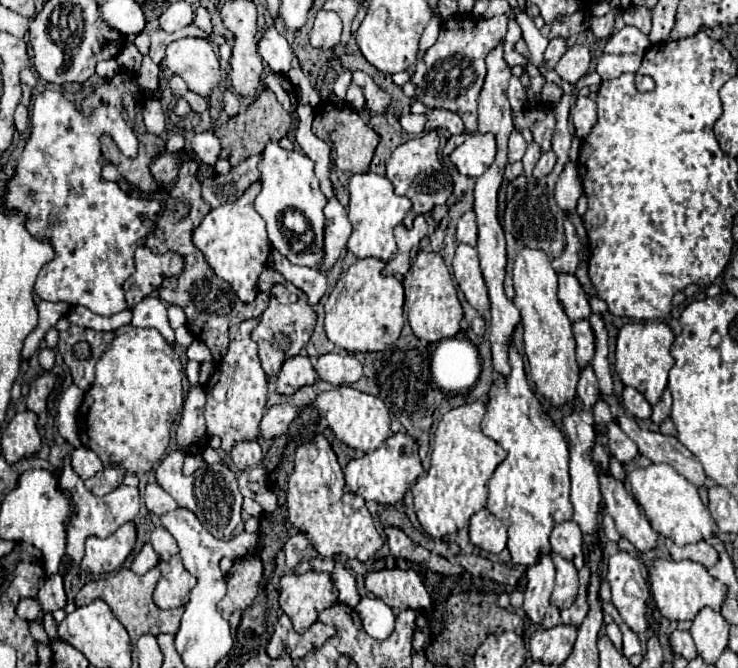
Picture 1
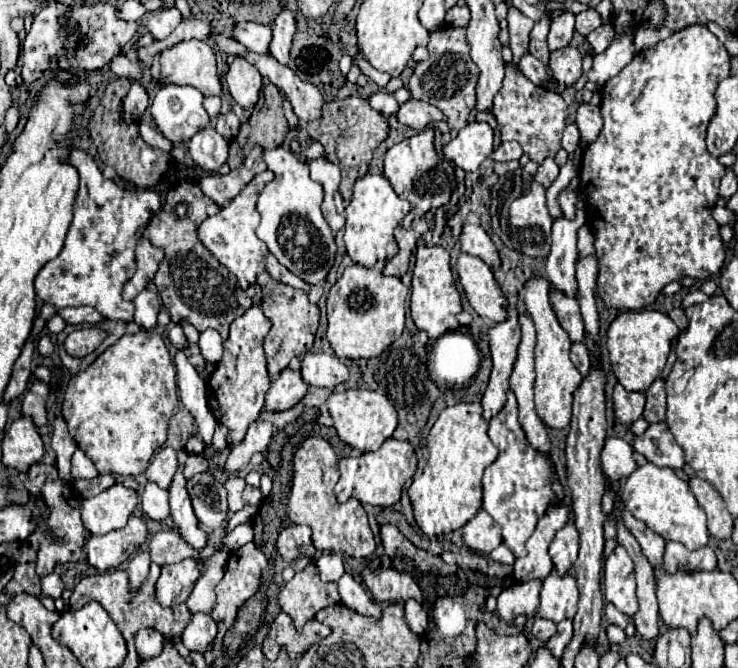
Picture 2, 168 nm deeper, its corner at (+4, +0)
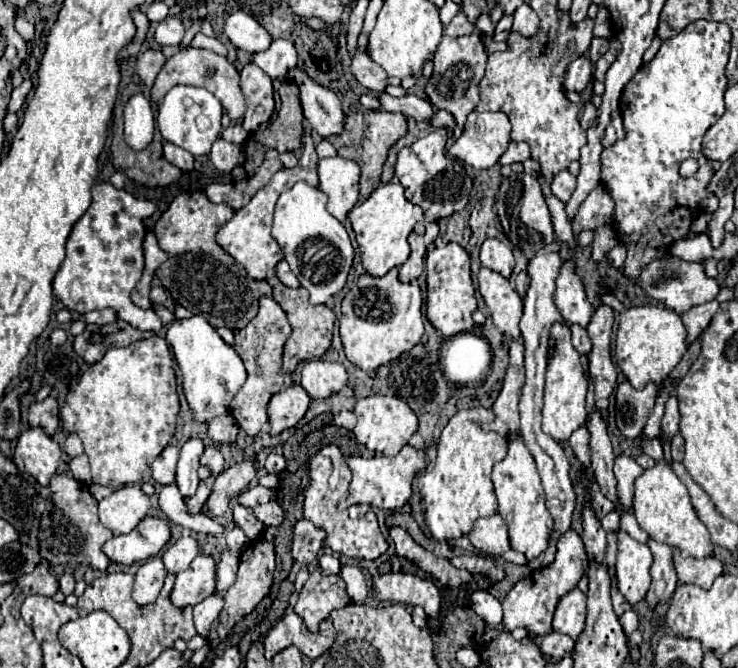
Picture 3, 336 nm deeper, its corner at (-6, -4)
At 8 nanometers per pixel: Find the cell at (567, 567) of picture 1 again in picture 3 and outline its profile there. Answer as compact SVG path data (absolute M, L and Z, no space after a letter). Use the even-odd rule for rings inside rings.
M577 587L559 599L553 611L553 629L559 633L577 639L583 631L585 615L587 615L587 595L581 593Z

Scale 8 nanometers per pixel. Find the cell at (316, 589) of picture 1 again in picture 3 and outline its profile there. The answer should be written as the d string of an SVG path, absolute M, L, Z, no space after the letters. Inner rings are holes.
M315 569L299 593L295 613L305 621L307 629L315 633L319 623L327 619L333 609L341 609L349 603L351 599L345 593L343 579L339 575L321 575L321 569Z

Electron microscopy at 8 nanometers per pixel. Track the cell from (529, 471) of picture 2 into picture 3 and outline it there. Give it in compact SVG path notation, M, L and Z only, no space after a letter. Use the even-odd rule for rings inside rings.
M507 437L507 457L499 463L495 463L491 481L495 485L495 495L499 501L497 513L507 521L509 525L509 539L511 547L519 553L523 553L527 559L537 557L547 549L547 541L551 535L553 519L545 507L545 491L539 479L539 471L535 467L533 455L527 451L523 437Z

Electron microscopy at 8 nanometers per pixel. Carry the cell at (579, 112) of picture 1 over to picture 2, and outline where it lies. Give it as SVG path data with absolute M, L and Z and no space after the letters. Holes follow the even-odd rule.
M581 105L577 111L577 119L575 119L579 131L581 131L581 139L585 139L585 143L593 143L601 129L603 129L603 117L599 107L595 105Z

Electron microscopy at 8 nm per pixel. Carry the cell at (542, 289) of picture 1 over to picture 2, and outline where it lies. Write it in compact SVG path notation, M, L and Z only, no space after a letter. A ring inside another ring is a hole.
M533 277L521 289L519 299L525 301L525 307L527 307L531 319L535 323L535 329L537 329L537 347L535 347L535 373L537 373L537 379L535 379L535 409L537 409L537 415L547 427L563 429L571 421L573 393L575 393L575 389L577 389L577 385L581 383L583 377L569 359L571 339L565 333L565 329L559 325L559 321L557 321L557 317L551 309L549 291L551 291L551 285L549 285L547 279Z

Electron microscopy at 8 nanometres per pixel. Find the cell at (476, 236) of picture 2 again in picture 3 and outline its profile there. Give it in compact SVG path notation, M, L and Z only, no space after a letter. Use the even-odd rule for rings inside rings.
M487 239L481 245L479 259L481 259L483 267L489 267L503 277L509 277L513 271L513 265L515 265L511 249L505 243L501 243L499 239Z

